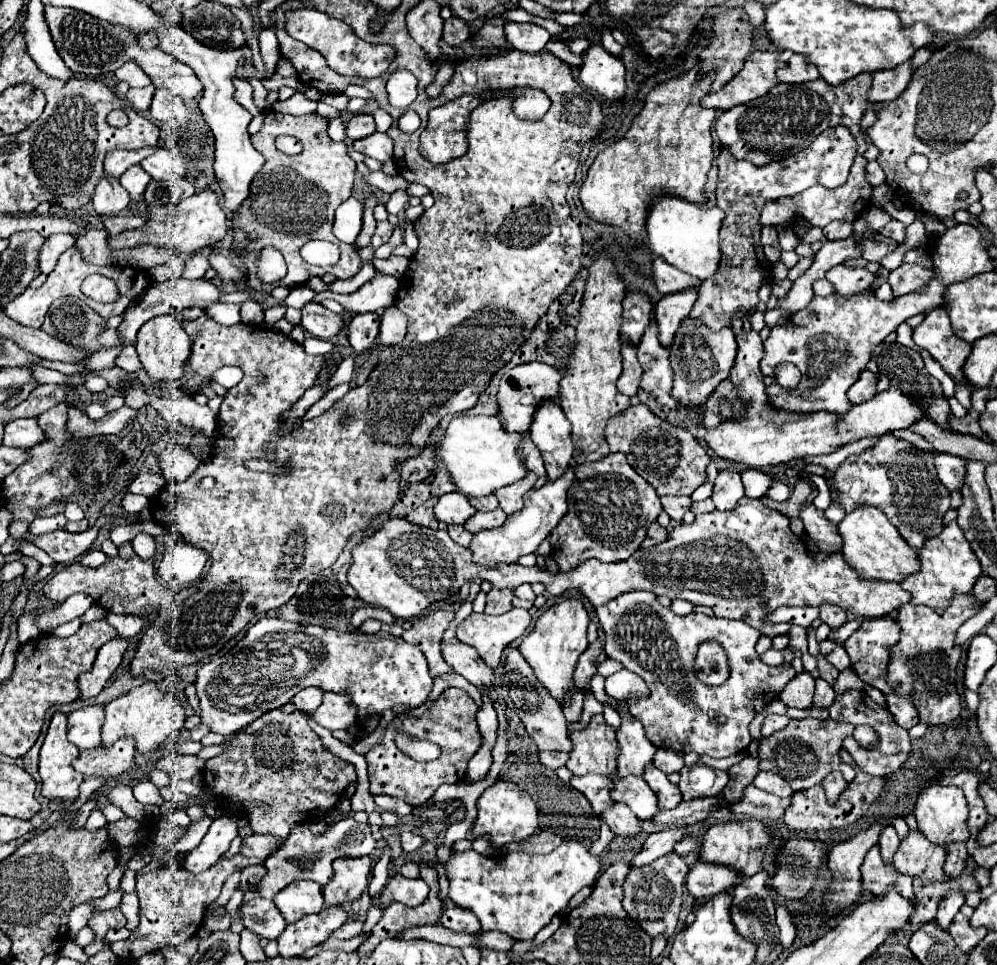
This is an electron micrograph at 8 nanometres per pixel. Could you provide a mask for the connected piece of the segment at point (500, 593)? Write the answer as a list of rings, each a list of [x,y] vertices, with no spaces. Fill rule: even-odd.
[[[491,589],[487,593],[487,605],[485,613],[499,615],[511,609],[511,589]]]

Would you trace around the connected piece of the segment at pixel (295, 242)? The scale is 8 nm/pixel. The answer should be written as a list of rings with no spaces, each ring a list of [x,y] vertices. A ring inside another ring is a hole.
[[[269,111],[265,115],[263,129],[251,137],[253,147],[265,155],[267,163],[265,167],[255,175],[251,183],[251,195],[243,203],[239,215],[233,219],[233,235],[235,241],[241,241],[241,237],[255,237],[249,245],[249,255],[243,259],[247,267],[247,285],[255,293],[271,293],[273,287],[285,285],[285,287],[299,287],[305,285],[311,277],[323,277],[325,273],[333,273],[339,279],[349,279],[357,275],[361,267],[361,259],[357,255],[357,249],[345,243],[339,243],[339,239],[333,235],[333,213],[335,209],[351,197],[351,185],[355,177],[355,161],[347,155],[345,143],[335,143],[327,135],[327,117],[321,115],[283,115]],[[281,133],[289,133],[297,137],[303,143],[303,153],[289,157],[275,149],[275,137]],[[311,239],[325,239],[333,241],[341,247],[341,259],[333,267],[313,267],[309,265],[301,255],[299,249],[311,241]],[[265,247],[275,247],[281,251],[287,263],[287,275],[271,285],[265,285],[257,279],[257,257]]]

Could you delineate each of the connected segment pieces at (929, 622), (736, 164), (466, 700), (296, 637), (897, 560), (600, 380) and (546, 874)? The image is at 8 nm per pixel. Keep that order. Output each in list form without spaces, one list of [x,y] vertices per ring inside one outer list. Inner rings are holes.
[[[957,595],[957,599],[953,599],[945,615],[937,615],[933,613],[933,609],[925,605],[911,605],[911,603],[899,607],[897,611],[901,639],[897,647],[891,651],[887,683],[895,691],[913,697],[919,709],[919,721],[927,723],[929,727],[953,723],[961,715],[963,705],[955,689],[957,661],[961,657],[961,649],[953,643],[953,637],[957,629],[979,609],[981,603],[977,603],[971,595]]]
[[[847,127],[825,129],[807,149],[783,159],[773,161],[763,167],[753,165],[751,161],[739,161],[729,155],[729,149],[721,149],[717,157],[719,167],[719,183],[717,183],[717,207],[725,211],[723,227],[721,227],[721,267],[713,279],[701,283],[699,299],[693,305],[691,317],[703,321],[711,331],[721,331],[723,327],[731,327],[735,335],[743,329],[743,317],[749,309],[757,307],[759,297],[757,291],[766,282],[771,281],[771,264],[767,263],[763,245],[761,245],[761,223],[759,215],[767,201],[777,201],[781,197],[789,197],[793,193],[805,191],[807,187],[821,183],[829,187],[839,187],[847,181],[851,163],[855,159],[857,141],[847,131]]]
[[[447,689],[439,695],[439,699],[421,715],[421,717],[407,717],[407,715],[397,715],[385,729],[385,735],[379,745],[371,747],[365,753],[367,759],[367,771],[369,771],[369,791],[371,795],[391,795],[397,799],[403,799],[411,807],[423,805],[439,785],[443,783],[459,783],[465,777],[467,763],[469,759],[477,753],[481,737],[477,729],[477,705],[475,701],[461,689]],[[397,731],[405,735],[413,735],[417,739],[429,739],[441,747],[441,755],[437,761],[427,761],[427,763],[417,763],[411,757],[403,755],[397,751],[393,737]]]
[[[265,617],[247,629],[247,635],[221,657],[213,657],[197,673],[197,695],[201,701],[201,721],[213,731],[225,737],[247,727],[251,721],[263,715],[269,705],[289,701],[289,683],[321,683],[323,691],[347,693],[359,707],[359,723],[367,721],[369,713],[383,713],[397,703],[419,707],[427,701],[433,687],[433,679],[427,669],[425,655],[405,643],[401,637],[377,637],[367,633],[339,633],[335,629],[323,629],[317,625],[299,625],[293,621],[281,621],[277,617]]]
[[[859,507],[857,511],[845,515],[839,523],[839,535],[843,537],[843,549],[847,565],[859,573],[861,579],[877,581],[895,581],[901,583],[907,575],[913,575],[921,569],[917,551],[901,539],[899,531],[889,523],[889,519],[875,507]]]
[[[601,253],[589,269],[589,281],[585,287],[585,297],[581,303],[581,321],[577,325],[577,347],[569,359],[569,367],[561,381],[559,405],[571,423],[575,453],[573,461],[577,465],[587,461],[599,461],[609,455],[609,445],[605,439],[605,425],[611,417],[621,415],[629,407],[629,397],[621,395],[615,387],[621,375],[621,303],[625,297],[625,285],[617,277],[613,259]]]
[[[563,841],[561,847],[551,851],[549,855],[525,855],[525,853],[505,853],[501,857],[483,857],[477,851],[465,851],[451,855],[449,863],[445,863],[445,871],[449,877],[449,899],[457,907],[471,909],[473,915],[481,921],[483,931],[501,931],[511,935],[517,941],[531,941],[539,929],[551,923],[551,919],[563,909],[567,909],[569,899],[583,887],[595,883],[599,875],[601,863],[599,857],[593,857],[581,843]]]

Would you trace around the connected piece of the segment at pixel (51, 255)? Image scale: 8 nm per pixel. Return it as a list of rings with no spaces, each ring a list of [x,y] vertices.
[[[51,235],[43,244],[39,254],[39,267],[40,271],[46,275],[53,271],[59,255],[73,247],[77,241],[75,235]]]

